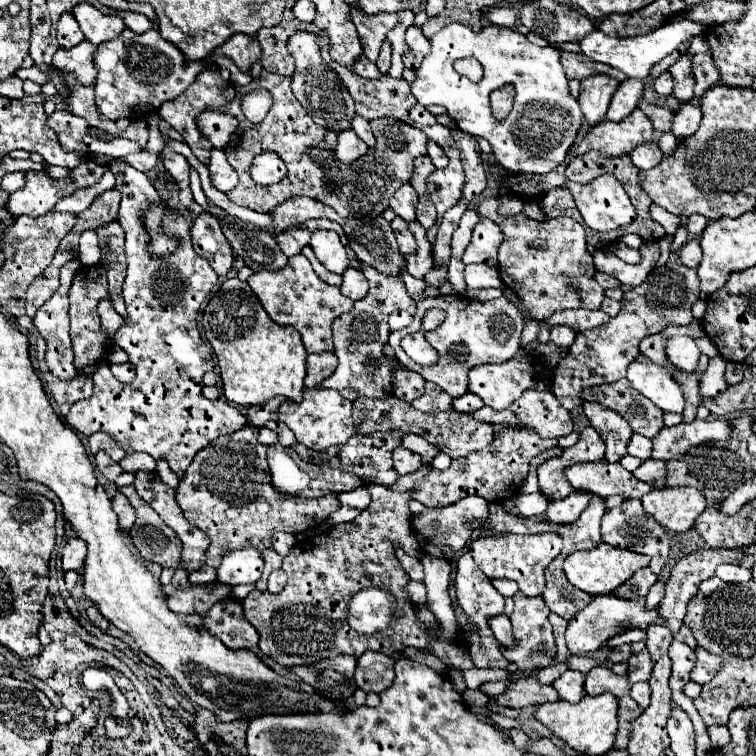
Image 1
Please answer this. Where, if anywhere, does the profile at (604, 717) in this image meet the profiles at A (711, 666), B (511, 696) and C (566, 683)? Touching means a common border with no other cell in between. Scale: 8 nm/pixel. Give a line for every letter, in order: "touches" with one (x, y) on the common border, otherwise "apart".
A: apart
B: touches (547, 701)
C: touches (572, 702)

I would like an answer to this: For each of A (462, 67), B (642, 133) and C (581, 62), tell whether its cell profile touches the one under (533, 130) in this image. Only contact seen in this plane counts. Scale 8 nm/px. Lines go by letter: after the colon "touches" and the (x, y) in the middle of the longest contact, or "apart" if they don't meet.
A: touches (465, 75)
B: touches (571, 148)
C: touches (561, 65)

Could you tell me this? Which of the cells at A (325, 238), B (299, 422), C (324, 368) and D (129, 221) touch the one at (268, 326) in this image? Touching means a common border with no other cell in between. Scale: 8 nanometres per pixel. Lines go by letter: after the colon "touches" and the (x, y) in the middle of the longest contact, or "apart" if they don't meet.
A: apart
B: touches (294, 400)
C: touches (306, 371)
D: touches (210, 348)

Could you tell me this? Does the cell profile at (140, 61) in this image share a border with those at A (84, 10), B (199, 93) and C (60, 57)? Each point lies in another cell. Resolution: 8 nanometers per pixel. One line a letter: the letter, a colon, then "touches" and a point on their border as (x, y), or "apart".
A: touches (113, 38)
B: touches (183, 91)
C: touches (94, 65)

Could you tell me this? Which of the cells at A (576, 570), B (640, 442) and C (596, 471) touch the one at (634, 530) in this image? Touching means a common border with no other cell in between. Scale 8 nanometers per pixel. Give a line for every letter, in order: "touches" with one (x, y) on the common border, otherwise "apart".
A: touches (629, 550)
B: apart
C: touches (633, 498)

